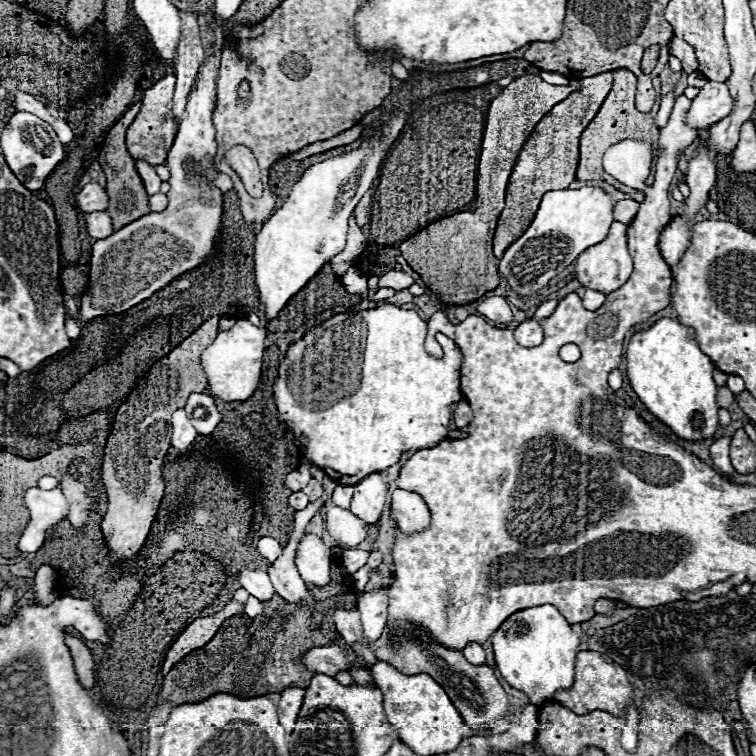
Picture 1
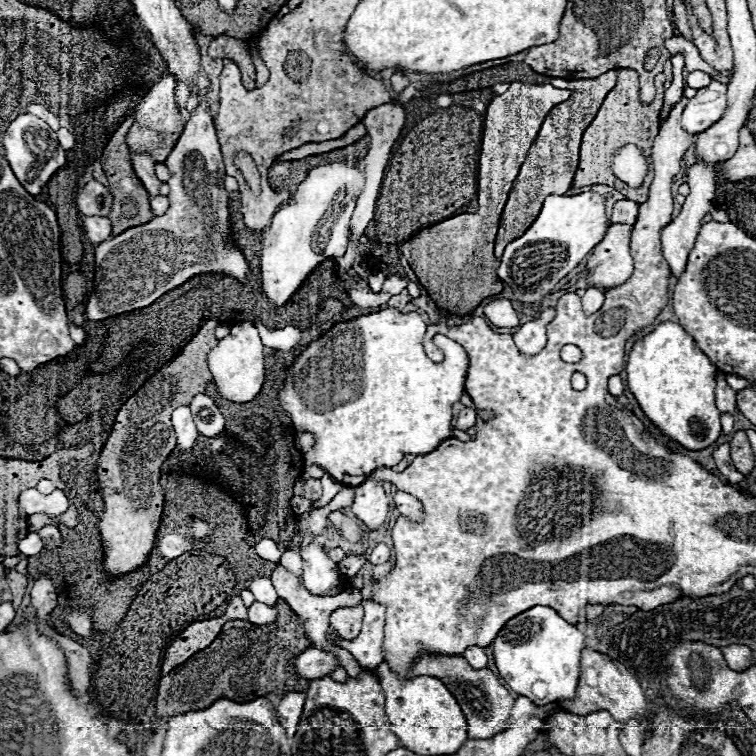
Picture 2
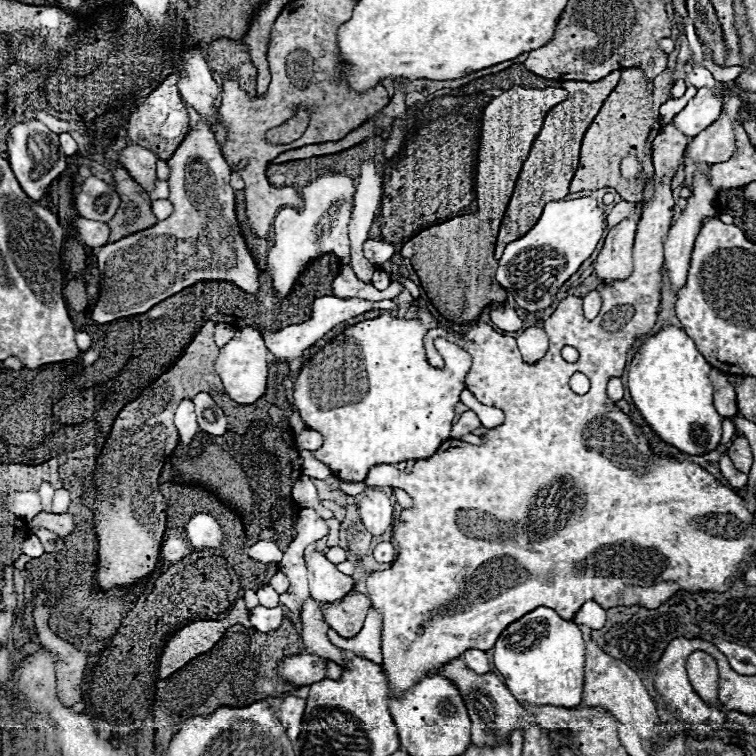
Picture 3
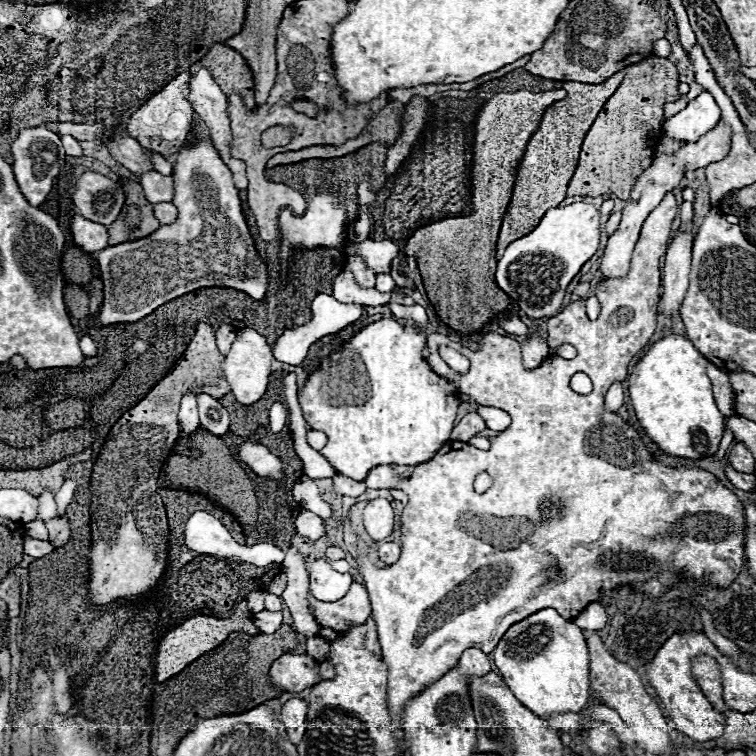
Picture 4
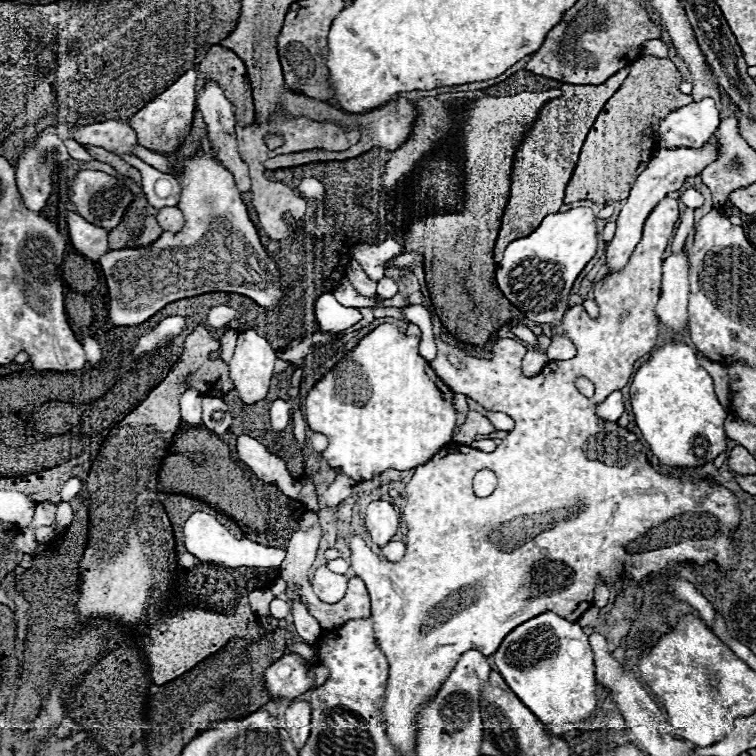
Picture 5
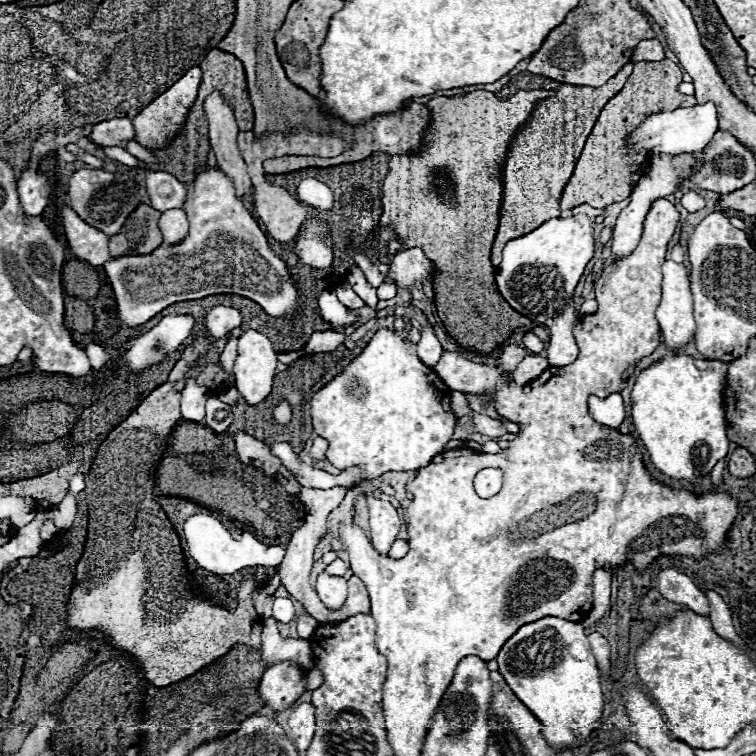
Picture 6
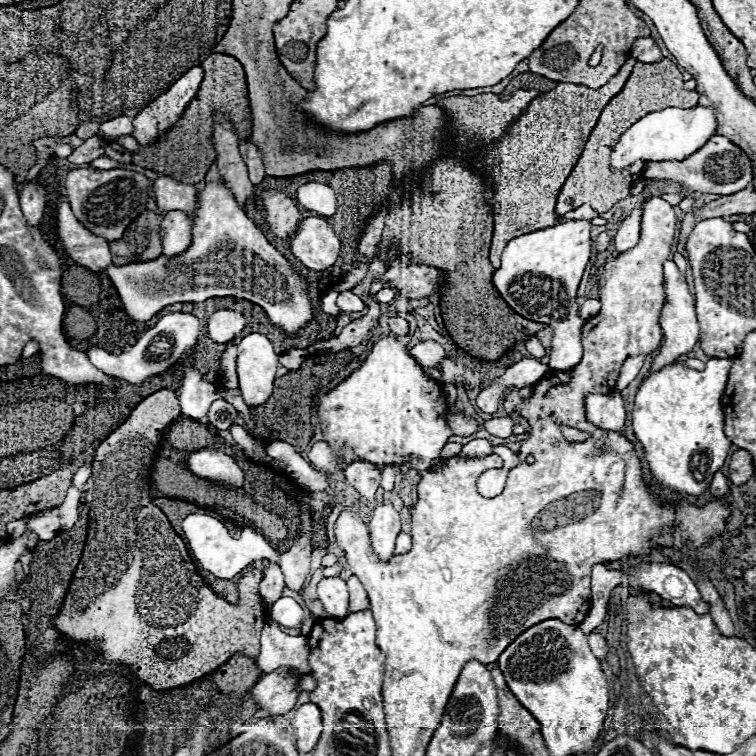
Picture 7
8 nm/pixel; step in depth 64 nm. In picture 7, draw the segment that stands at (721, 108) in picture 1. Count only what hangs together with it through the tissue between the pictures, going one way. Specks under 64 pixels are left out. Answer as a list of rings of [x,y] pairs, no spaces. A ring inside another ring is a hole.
[[[694,106],[694,108],[664,108],[658,112],[650,112],[642,116],[636,124],[632,124],[618,140],[612,150],[612,168],[628,168],[636,160],[658,162],[658,160],[684,160],[694,154],[698,148],[716,134],[716,116],[712,108]]]

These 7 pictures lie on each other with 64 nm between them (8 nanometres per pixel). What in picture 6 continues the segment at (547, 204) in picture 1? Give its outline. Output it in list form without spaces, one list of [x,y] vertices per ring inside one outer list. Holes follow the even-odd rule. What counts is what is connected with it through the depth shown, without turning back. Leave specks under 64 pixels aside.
[[[576,214],[568,218],[550,218],[534,232],[510,240],[502,252],[502,262],[496,268],[496,284],[500,294],[506,298],[506,302],[522,316],[528,316],[534,322],[542,322],[550,326],[552,342],[548,346],[548,362],[552,366],[566,366],[578,358],[578,348],[574,340],[570,340],[570,334],[572,334],[570,322],[574,322],[572,292],[586,264],[592,260],[592,256],[594,256],[594,220],[586,214]]]

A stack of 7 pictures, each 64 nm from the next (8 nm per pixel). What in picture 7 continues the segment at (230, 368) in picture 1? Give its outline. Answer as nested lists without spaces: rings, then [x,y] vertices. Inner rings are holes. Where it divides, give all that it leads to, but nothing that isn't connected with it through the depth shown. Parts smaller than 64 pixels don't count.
[[[258,332],[244,336],[238,344],[238,384],[248,406],[260,406],[272,394],[278,354],[272,342]]]

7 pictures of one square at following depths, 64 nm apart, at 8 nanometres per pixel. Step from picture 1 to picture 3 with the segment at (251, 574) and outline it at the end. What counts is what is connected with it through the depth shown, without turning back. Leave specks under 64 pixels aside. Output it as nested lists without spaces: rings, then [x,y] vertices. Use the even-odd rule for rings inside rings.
[[[260,584],[260,586],[256,588],[256,596],[258,596],[260,604],[266,606],[266,608],[278,606],[278,594],[274,592],[274,588],[270,588],[270,584]]]

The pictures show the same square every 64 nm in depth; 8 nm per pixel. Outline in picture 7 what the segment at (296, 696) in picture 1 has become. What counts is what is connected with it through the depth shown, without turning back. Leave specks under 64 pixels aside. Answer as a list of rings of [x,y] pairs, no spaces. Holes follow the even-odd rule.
[[[306,702],[296,710],[296,716],[292,718],[292,728],[294,728],[294,736],[298,742],[298,750],[300,752],[310,752],[322,732],[322,716],[316,704]]]

